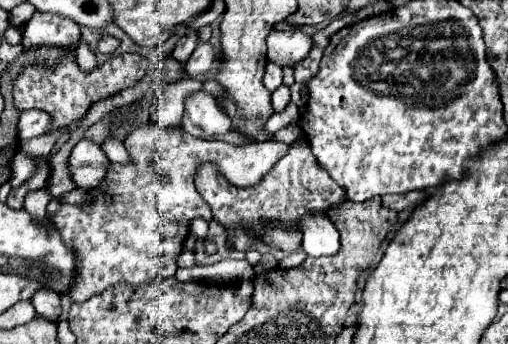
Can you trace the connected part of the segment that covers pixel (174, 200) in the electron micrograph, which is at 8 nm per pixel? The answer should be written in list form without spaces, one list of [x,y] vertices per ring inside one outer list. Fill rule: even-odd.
[[[152,121],[140,123],[136,129],[132,129],[126,135],[124,145],[130,155],[130,163],[108,165],[108,173],[104,175],[100,185],[96,185],[94,189],[88,189],[88,195],[92,195],[88,203],[62,205],[62,209],[56,215],[50,215],[52,221],[56,223],[56,229],[62,235],[64,245],[74,255],[74,279],[68,291],[64,293],[74,303],[88,301],[90,297],[100,295],[120,283],[126,283],[130,287],[140,287],[140,285],[150,285],[154,281],[176,275],[176,269],[178,269],[176,259],[184,249],[184,241],[188,237],[192,219],[196,217],[202,217],[206,221],[212,219],[212,213],[206,201],[198,195],[194,187],[194,175],[200,165],[212,163],[220,169],[224,177],[228,177],[228,181],[236,181],[236,183],[244,183],[244,187],[252,187],[288,151],[286,143],[278,143],[272,139],[260,141],[254,145],[236,147],[218,139],[214,141],[196,139],[184,133],[180,127],[162,129],[154,125]]]

